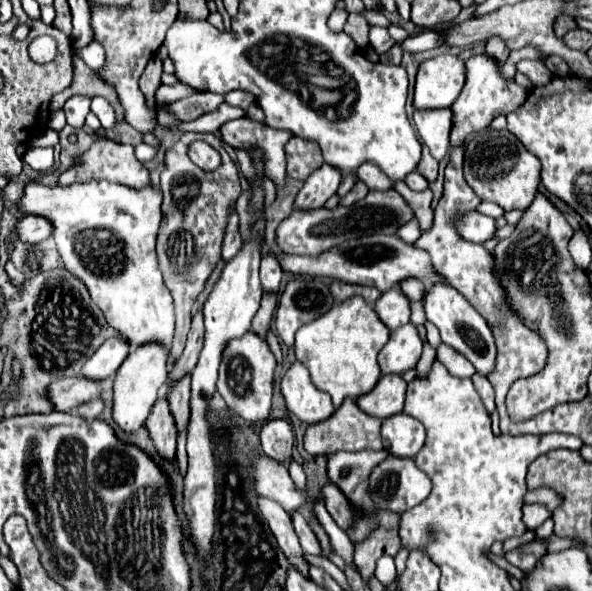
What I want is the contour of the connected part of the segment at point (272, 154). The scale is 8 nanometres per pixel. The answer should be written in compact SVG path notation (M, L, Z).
M237 118L231 122L225 122L219 128L219 134L225 144L237 150L245 150L251 154L251 148L259 148L263 152L263 172L273 184L279 188L285 186L285 152L283 146L291 138L291 134L285 134L285 130L273 130L265 124L259 124L249 118Z

